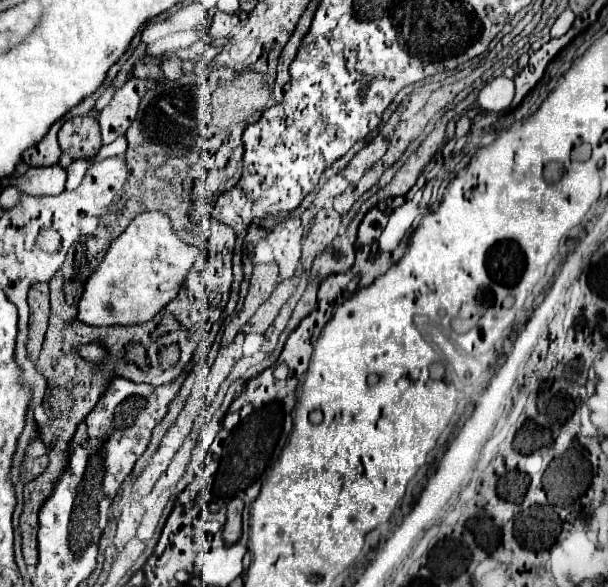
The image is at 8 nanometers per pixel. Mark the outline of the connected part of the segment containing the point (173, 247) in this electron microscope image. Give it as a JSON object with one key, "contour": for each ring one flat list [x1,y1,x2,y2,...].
{"contour":[[144,212,136,216,130,226,110,244,104,260,86,282,84,294,78,304,78,320,90,326,130,326,152,320,170,300,180,292,184,278,202,256,202,250,182,242,172,230,172,222,164,212]]}

